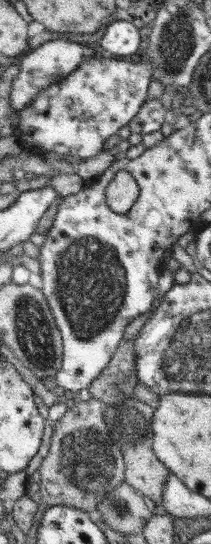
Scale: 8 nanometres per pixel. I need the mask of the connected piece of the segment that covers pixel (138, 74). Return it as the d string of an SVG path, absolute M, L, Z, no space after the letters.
M89 58L74 73L48 86L25 108L17 110L16 129L25 150L46 150L81 159L102 153L105 142L128 126L146 104L153 65L126 58Z

